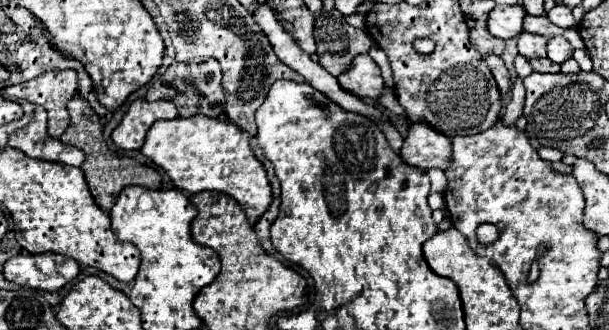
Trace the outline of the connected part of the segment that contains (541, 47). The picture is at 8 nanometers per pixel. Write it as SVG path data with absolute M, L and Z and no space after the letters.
M523 31L523 33L519 35L517 47L519 47L519 53L525 55L527 59L533 59L533 57L545 57L545 53L547 53L547 39L541 37L541 35Z

